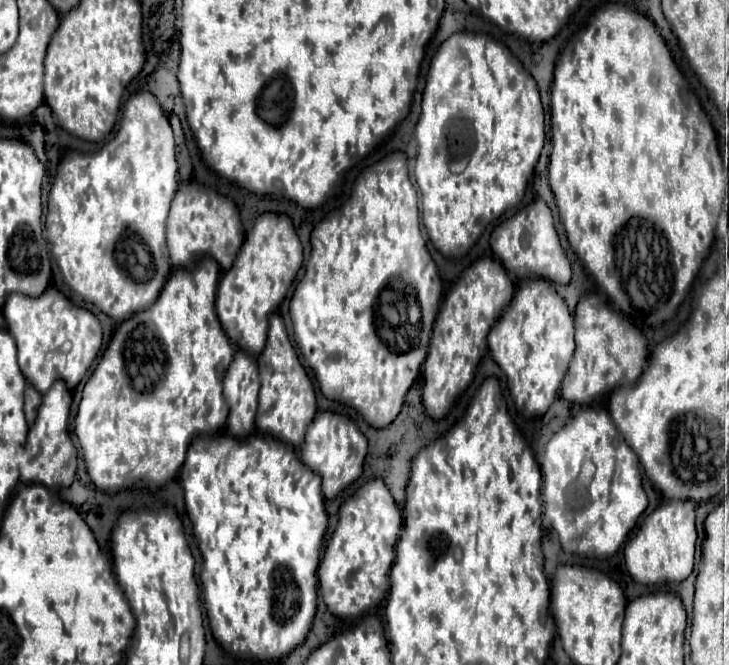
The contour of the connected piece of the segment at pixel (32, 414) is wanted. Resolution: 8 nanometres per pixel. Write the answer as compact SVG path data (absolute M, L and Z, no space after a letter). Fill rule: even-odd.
M27 387L27 391L25 391L25 417L27 417L29 425L33 425L39 405L41 405L41 395L33 387Z

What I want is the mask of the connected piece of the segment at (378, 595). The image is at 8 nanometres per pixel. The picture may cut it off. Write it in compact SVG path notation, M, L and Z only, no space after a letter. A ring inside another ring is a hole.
M381 479L367 481L349 501L341 505L339 523L327 541L317 569L321 595L333 615L341 619L355 619L385 599L401 525L401 509Z

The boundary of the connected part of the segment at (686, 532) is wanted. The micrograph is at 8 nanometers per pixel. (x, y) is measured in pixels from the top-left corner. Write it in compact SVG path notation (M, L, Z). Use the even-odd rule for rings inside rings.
M671 501L659 505L639 527L625 545L625 561L631 577L641 585L659 585L659 583L679 583L689 577L693 571L695 559L695 511L697 505L689 501Z

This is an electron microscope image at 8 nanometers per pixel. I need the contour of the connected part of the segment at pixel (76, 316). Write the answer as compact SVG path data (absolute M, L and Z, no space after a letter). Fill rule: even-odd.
M49 287L37 299L17 293L9 295L3 307L3 315L9 333L17 343L21 373L39 393L45 393L59 379L63 379L73 391L99 355L103 339L99 319L91 311L73 305L53 287Z

